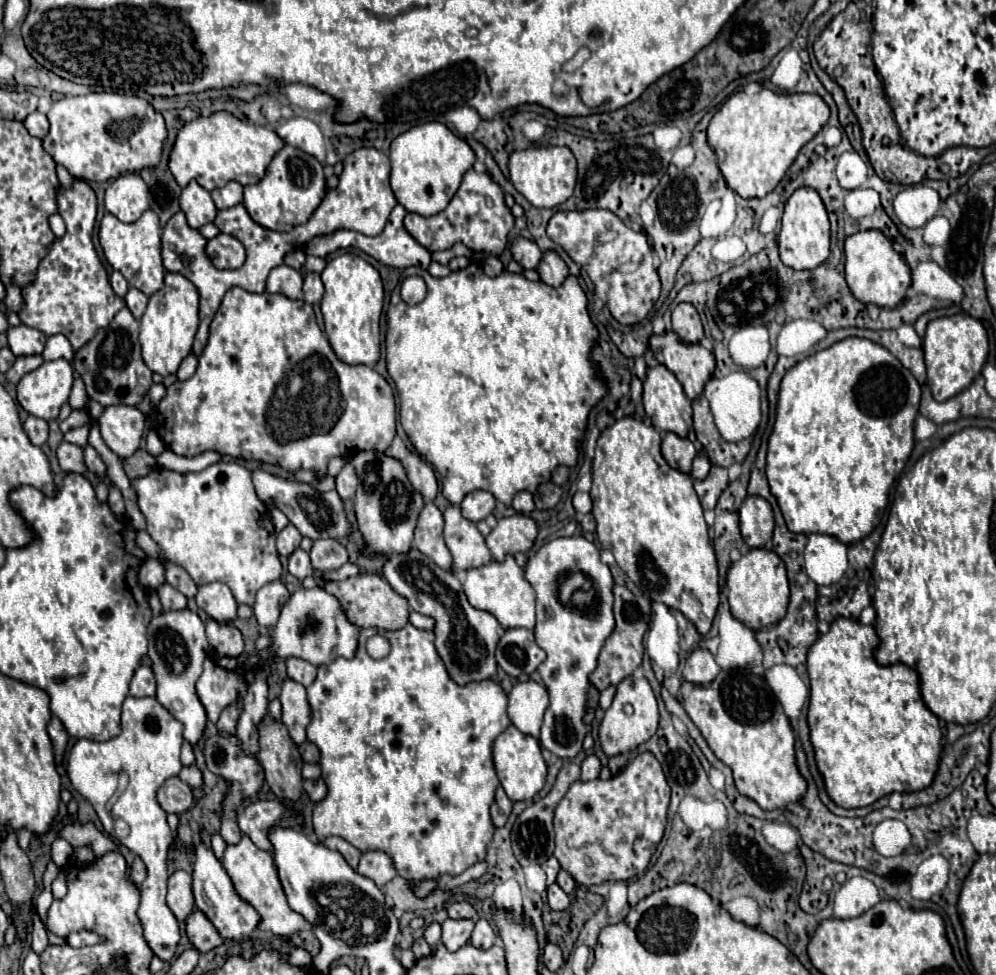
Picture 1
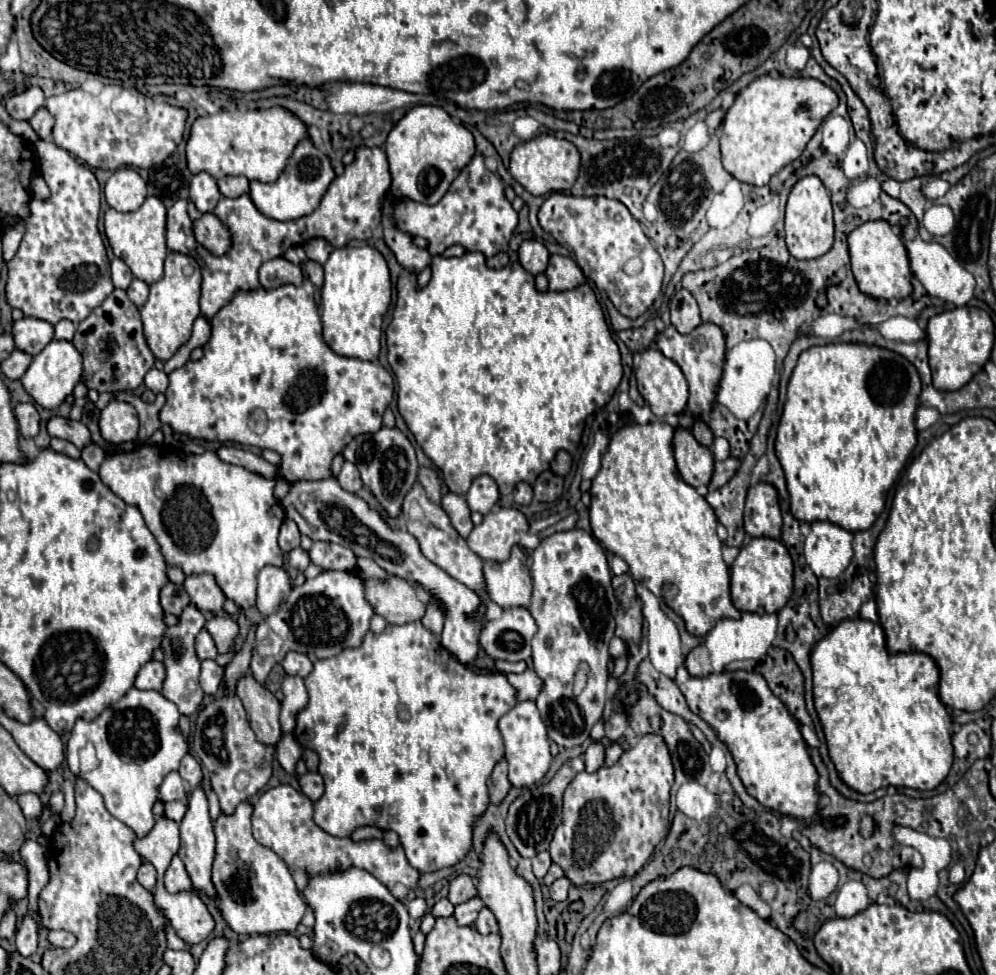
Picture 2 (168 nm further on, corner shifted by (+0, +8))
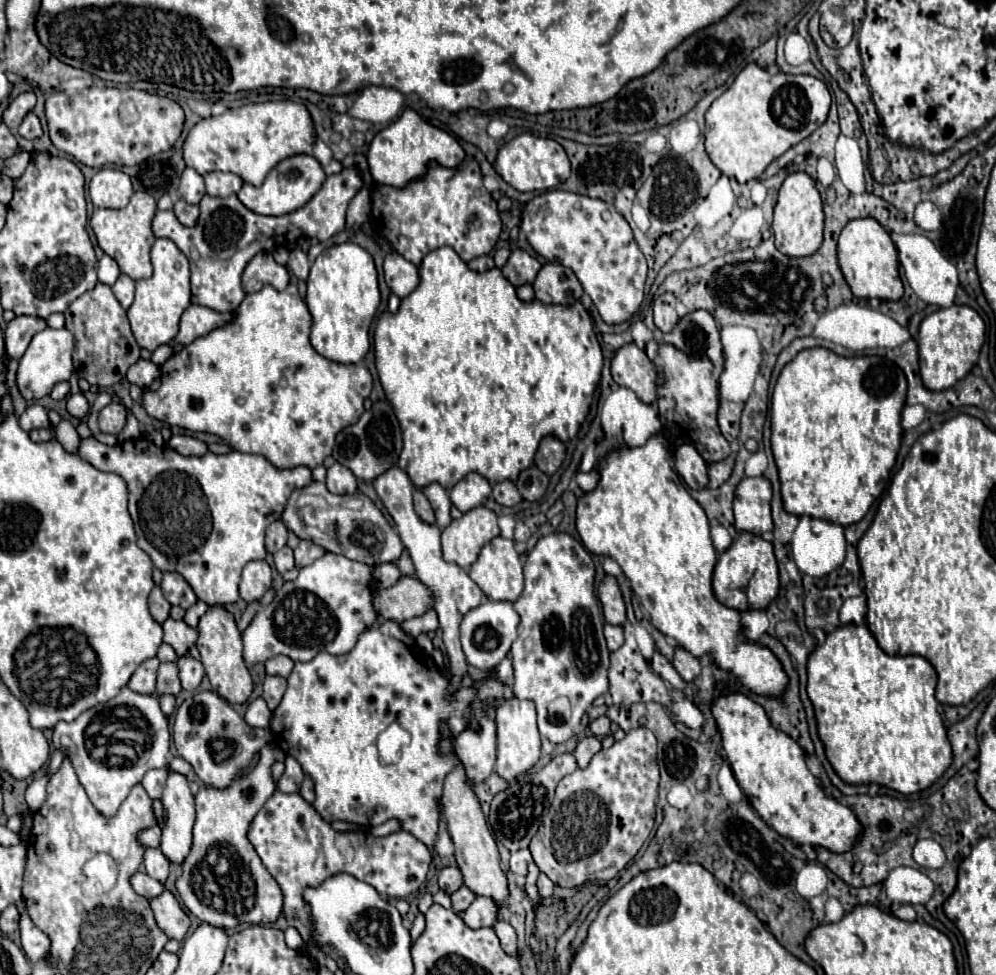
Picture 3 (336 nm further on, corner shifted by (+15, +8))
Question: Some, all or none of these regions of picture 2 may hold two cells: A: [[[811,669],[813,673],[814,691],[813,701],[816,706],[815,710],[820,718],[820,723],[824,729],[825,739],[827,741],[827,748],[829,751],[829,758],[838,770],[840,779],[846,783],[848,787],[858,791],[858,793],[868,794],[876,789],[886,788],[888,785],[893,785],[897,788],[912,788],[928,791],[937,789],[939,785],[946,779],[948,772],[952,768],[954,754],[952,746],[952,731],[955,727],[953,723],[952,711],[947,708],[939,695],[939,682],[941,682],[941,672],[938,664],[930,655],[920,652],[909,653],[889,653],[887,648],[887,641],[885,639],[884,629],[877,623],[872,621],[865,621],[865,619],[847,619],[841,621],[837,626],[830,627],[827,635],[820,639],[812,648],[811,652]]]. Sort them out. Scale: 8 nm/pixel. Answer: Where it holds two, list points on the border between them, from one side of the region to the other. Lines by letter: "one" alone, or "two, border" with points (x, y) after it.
A: one

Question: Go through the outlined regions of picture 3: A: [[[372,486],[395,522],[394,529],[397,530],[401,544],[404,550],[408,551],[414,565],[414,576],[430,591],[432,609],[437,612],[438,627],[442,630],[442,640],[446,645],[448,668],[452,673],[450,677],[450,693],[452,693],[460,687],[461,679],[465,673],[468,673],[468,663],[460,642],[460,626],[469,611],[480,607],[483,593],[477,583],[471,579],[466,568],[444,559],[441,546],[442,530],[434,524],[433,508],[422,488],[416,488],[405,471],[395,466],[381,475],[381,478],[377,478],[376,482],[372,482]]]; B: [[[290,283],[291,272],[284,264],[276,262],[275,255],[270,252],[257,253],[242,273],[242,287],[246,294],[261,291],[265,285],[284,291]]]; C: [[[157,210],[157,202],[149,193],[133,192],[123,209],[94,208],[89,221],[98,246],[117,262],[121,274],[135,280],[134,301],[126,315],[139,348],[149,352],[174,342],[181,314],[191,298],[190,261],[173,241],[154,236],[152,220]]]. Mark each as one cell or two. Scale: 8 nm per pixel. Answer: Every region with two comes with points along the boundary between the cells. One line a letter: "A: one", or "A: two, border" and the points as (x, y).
A: two, border (415, 487), (411, 492), (413, 508), (426, 522), (433, 524)
B: one
C: two, border (156, 238), (149, 254), (152, 267), (151, 273), (148, 277), (139, 278), (135, 281)

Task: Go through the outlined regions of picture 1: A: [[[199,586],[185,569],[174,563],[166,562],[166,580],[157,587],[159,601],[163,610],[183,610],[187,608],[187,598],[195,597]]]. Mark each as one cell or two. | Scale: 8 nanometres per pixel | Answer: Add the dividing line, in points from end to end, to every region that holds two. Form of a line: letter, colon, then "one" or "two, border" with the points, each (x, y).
A: two, border (165, 582), (175, 586), (187, 597)

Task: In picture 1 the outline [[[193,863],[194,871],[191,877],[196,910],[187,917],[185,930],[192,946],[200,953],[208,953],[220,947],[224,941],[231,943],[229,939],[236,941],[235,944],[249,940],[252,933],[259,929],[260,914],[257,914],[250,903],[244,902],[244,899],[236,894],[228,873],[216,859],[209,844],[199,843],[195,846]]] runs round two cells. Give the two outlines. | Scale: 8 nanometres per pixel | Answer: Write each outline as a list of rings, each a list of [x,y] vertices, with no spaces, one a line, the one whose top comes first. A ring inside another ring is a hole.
[[[199,843],[195,846],[193,854],[193,869],[191,877],[193,879],[192,889],[195,900],[195,908],[202,911],[206,918],[216,927],[223,941],[236,941],[235,944],[247,941],[252,937],[252,933],[259,929],[261,918],[256,909],[240,895],[236,894],[232,881],[228,873],[224,870],[222,863],[216,859],[209,844]]]
[[[194,910],[193,914],[187,917],[186,922],[185,932],[192,946],[200,953],[208,953],[223,944],[224,941],[216,931],[216,927],[202,911]]]

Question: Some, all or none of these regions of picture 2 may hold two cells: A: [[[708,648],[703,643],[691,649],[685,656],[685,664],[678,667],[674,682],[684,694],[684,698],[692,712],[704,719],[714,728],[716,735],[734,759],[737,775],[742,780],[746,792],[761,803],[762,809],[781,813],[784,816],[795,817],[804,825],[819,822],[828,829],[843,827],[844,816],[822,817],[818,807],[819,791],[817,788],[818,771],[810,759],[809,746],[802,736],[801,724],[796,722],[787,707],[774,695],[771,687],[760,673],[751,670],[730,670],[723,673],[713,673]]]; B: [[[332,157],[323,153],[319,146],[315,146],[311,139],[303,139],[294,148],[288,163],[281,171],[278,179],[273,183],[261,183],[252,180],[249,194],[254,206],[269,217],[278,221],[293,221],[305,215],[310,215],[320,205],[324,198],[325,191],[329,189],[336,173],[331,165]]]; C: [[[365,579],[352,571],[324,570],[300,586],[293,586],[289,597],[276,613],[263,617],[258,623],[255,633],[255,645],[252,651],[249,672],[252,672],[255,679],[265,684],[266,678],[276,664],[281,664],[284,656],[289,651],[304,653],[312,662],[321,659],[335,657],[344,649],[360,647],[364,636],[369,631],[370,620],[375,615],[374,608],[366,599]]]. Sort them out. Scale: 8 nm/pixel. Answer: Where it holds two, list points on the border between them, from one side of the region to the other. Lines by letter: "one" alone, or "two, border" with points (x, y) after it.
A: two, border (685, 664), (685, 668), (693, 676), (701, 677), (712, 673)
B: one
C: one

